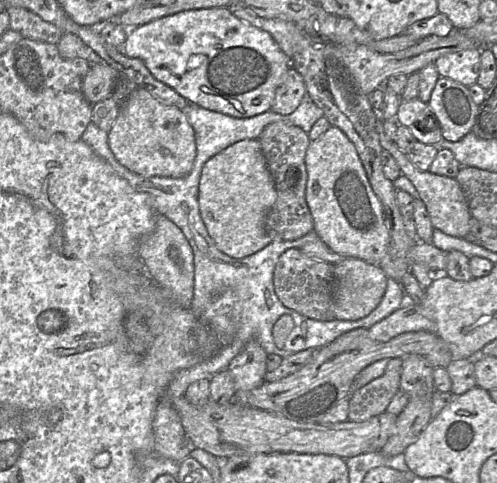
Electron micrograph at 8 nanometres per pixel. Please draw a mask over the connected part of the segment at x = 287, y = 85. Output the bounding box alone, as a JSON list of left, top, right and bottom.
[271,67,307,114]

